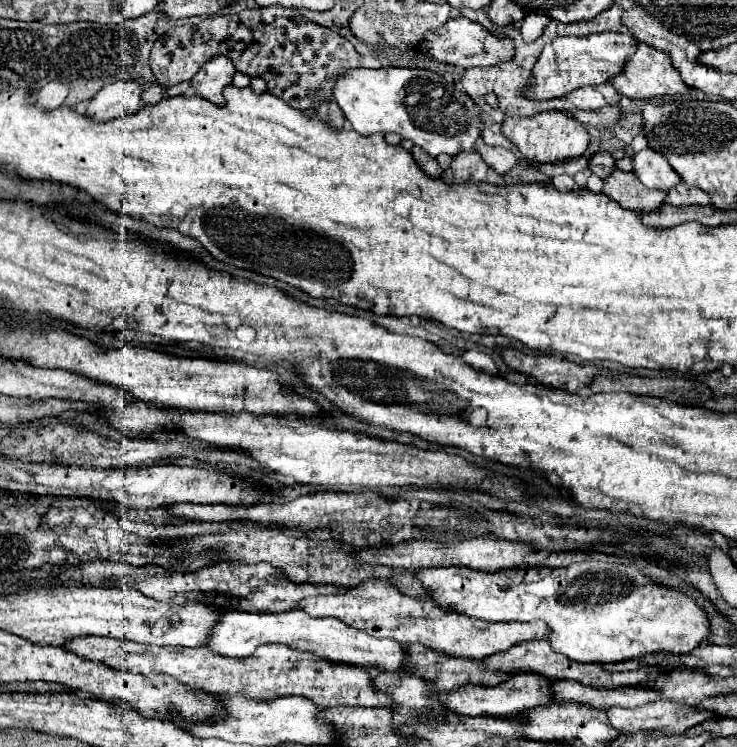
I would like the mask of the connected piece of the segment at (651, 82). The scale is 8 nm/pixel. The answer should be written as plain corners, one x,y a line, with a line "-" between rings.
636,44
636,52
632,54
632,60
628,60
628,64
624,64
624,72
620,72
620,76
614,76
612,86
628,98
638,98
638,100
650,100
656,96
664,96
664,94
686,94
688,86
682,82
680,74
676,72
676,68
672,68
668,56
664,56
664,52
656,52
656,48
648,48
648,44

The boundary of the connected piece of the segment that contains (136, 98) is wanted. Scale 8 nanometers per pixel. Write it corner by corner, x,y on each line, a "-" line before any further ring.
142,80
108,84
90,100
86,114
100,122
134,114
142,106
142,92
144,92

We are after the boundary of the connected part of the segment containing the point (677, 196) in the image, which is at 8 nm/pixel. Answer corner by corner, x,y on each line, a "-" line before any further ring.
678,184
668,190
666,204
672,206
692,206
692,204
710,204
710,196
706,192
700,192
700,188
690,188
686,184

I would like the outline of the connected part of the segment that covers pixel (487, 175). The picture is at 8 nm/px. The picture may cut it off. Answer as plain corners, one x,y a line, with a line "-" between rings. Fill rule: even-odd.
460,152
452,158
448,170
442,172
442,180
446,184
458,182
488,182
488,184
504,184
504,178
484,162
480,152

